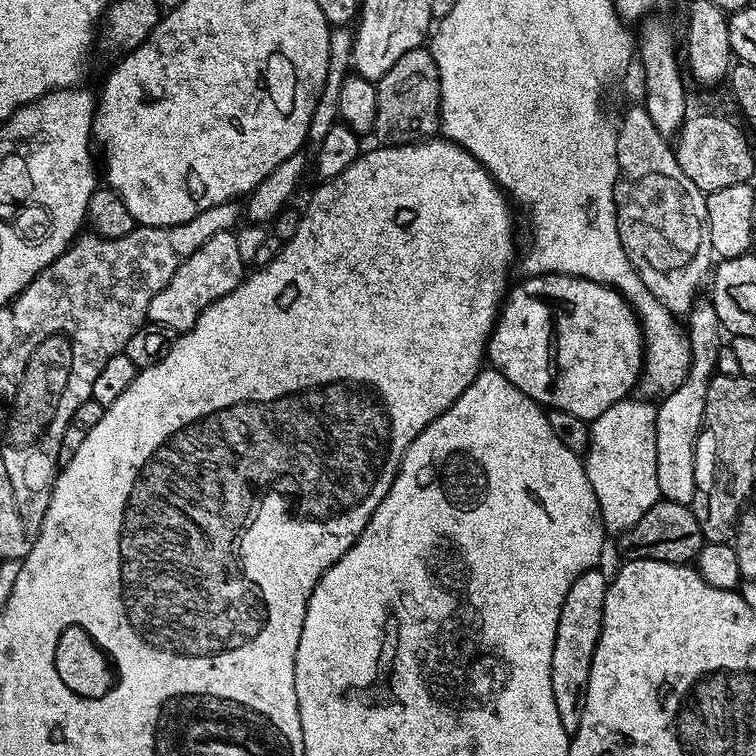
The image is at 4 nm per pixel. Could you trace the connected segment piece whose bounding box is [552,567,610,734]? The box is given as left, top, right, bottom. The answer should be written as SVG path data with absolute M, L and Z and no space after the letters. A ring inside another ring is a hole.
M594 567L589 572L574 578L574 586L570 586L566 602L562 602L562 614L558 618L558 630L554 638L552 655L554 702L558 706L558 718L562 718L562 726L569 734L576 732L582 722L586 690L590 682L590 666L602 630L602 614L610 580L600 571L599 567Z

